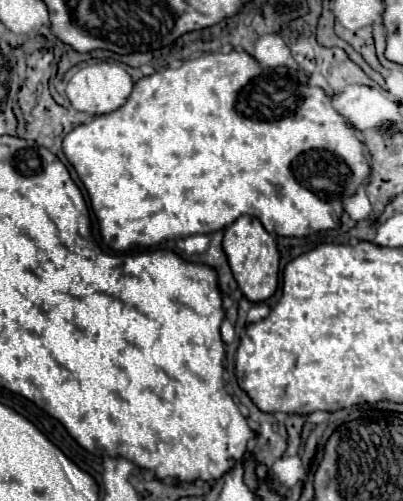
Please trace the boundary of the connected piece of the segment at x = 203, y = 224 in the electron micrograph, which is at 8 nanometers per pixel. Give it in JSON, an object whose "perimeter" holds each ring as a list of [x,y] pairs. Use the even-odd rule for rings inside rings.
{"perimeter":[[[232,49],[230,53],[206,53],[198,59],[184,61],[178,69],[164,69],[150,77],[142,77],[120,109],[106,115],[96,115],[92,121],[78,125],[74,131],[70,131],[64,137],[64,155],[76,169],[80,181],[90,195],[90,205],[98,217],[104,243],[118,253],[134,251],[138,247],[152,247],[164,241],[178,241],[196,233],[208,235],[226,229],[240,215],[260,219],[268,233],[280,237],[306,237],[310,233],[336,229],[344,213],[344,201],[350,195],[356,195],[356,191],[364,187],[364,181],[370,177],[368,155],[364,155],[364,143],[358,137],[358,131],[350,127],[350,123],[346,123],[346,119],[332,107],[332,99],[322,87],[312,85],[310,77],[300,69],[262,67],[250,53],[236,49]],[[276,185],[282,187],[284,201],[278,199]]]}

